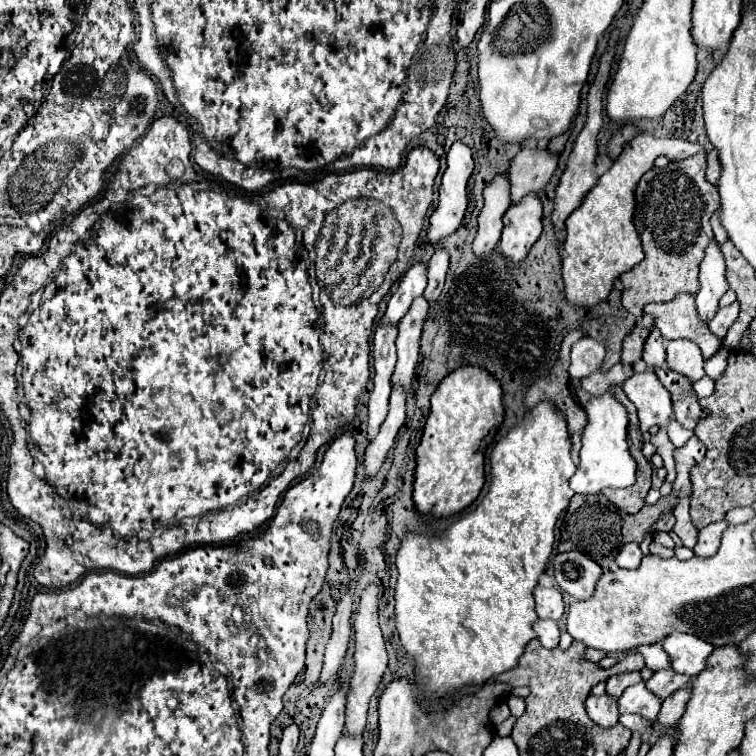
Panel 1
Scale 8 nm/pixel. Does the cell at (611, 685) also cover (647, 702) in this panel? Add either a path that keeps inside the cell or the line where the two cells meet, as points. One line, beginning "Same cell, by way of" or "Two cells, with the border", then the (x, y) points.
Two cells, with the border (617, 699), (620, 698), (620, 696), (622, 696), (626, 688), (629, 688), (634, 684), (640, 683), (641, 681)

